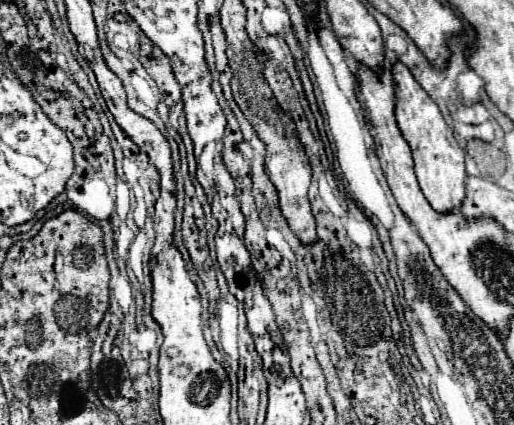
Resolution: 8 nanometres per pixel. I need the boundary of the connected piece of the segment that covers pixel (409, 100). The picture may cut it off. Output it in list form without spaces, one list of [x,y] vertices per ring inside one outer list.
[[[396,61],[392,65],[392,77],[394,77],[394,87],[396,87],[396,99],[398,99],[396,121],[398,121],[402,135],[406,137],[406,141],[412,147],[420,189],[436,211],[446,213],[446,211],[462,205],[464,195],[466,195],[464,149],[458,145],[452,129],[444,121],[438,105],[420,87],[420,83],[412,77],[412,73],[408,71],[408,67],[402,61]]]

